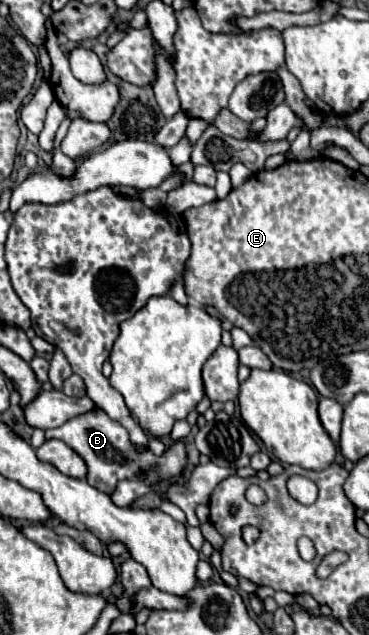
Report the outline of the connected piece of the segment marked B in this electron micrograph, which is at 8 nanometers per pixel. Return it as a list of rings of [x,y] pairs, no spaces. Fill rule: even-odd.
[[[95,405],[89,413],[81,413],[81,415],[73,417],[73,419],[69,419],[61,427],[45,431],[45,437],[47,439],[61,439],[73,451],[77,451],[85,459],[85,463],[87,463],[87,469],[89,469],[87,481],[95,489],[99,489],[99,491],[103,491],[107,495],[113,493],[117,481],[121,481],[121,479],[135,479],[139,473],[145,473],[145,481],[151,487],[155,487],[155,483],[159,479],[163,479],[163,477],[171,479],[173,475],[181,473],[185,463],[187,463],[185,445],[181,441],[173,443],[163,455],[155,455],[151,451],[137,453],[137,449],[129,441],[127,429],[121,427],[119,423],[115,423],[111,417],[107,417],[107,413],[99,405]]]

